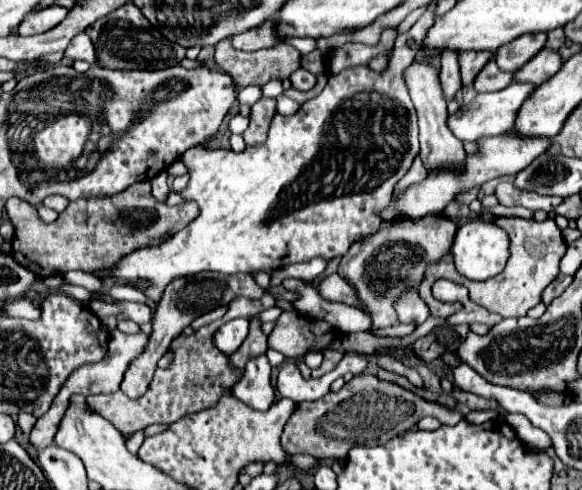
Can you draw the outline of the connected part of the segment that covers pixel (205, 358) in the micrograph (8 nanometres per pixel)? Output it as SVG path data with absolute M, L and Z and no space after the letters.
M268 292L258 300L248 300L248 298L232 300L228 312L220 320L216 320L204 328L198 328L192 334L180 334L172 340L170 350L172 350L174 358L170 360L170 364L166 368L156 368L152 384L148 386L148 392L144 396L128 398L118 390L114 394L90 396L88 404L94 410L98 410L106 420L110 420L122 434L134 434L134 432L146 428L148 424L172 424L190 412L198 412L202 408L214 406L218 402L220 394L224 392L224 388L232 388L242 376L242 372L232 372L228 368L228 356L214 348L214 344L212 344L214 332L218 330L220 324L224 324L232 318L240 318L240 316L248 318L250 314L258 314L260 310L266 310L274 304L276 304L276 300Z

